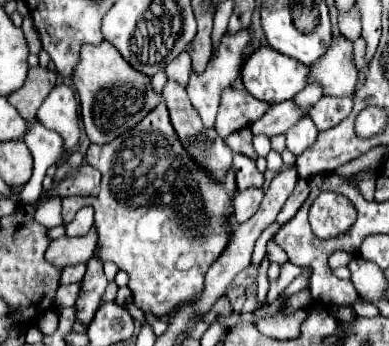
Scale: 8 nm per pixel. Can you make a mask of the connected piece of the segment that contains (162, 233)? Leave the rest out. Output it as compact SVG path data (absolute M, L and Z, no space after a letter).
M165 103L111 143L91 145L87 163L101 171L101 191L97 197L65 197L65 223L85 205L95 209L99 259L113 261L129 275L133 303L141 311L163 317L199 297L209 265L227 245L225 221L231 225L235 173L229 169L223 183L213 183L181 147Z

